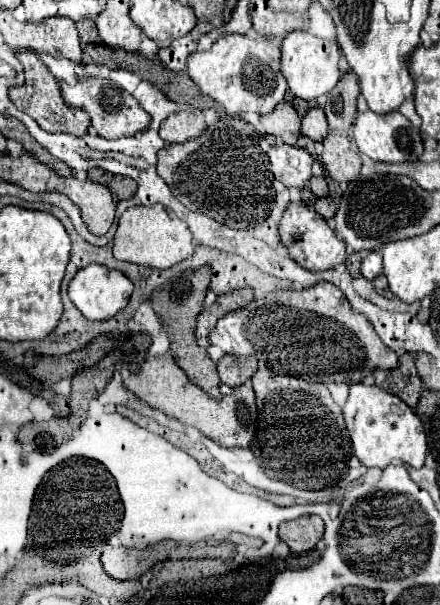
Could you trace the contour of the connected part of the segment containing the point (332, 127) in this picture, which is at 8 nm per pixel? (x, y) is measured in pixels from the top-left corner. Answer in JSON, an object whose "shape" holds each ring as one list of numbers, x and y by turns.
{"shape":[[349,71,347,75,343,75,343,79,337,83,337,87,327,95,327,103,323,107,323,111,327,115,327,121,329,121,329,135,323,141,321,161,323,161,329,177,337,183,357,181,359,173,361,173,361,157,359,157,359,151,355,149,355,145,351,141,351,127,353,127,353,121,355,121,355,115,357,115,359,93,361,91,359,91,357,77,355,77,355,73]]}

